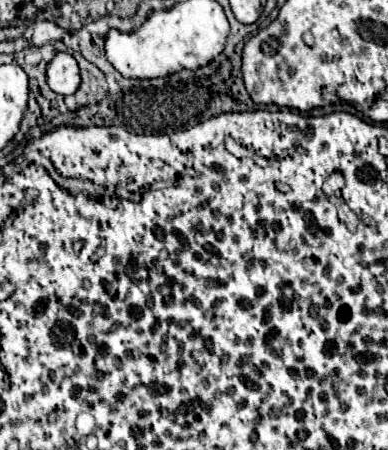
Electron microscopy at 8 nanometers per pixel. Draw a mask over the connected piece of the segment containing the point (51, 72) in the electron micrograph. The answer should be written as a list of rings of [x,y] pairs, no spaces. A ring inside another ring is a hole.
[[[57,53],[47,67],[47,83],[59,95],[73,95],[79,89],[79,65],[69,53]]]

